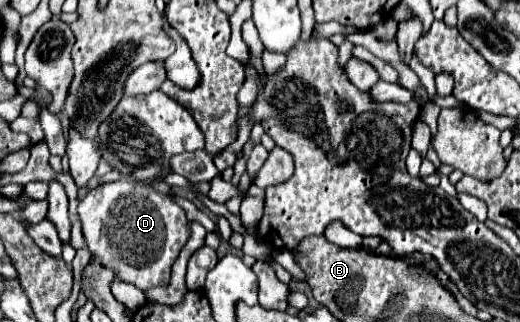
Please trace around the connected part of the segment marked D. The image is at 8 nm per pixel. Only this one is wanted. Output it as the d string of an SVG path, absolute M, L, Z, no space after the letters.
M115 180L89 190L79 200L77 212L89 250L115 270L119 280L135 284L143 292L169 282L171 264L189 240L185 212L169 196L139 182Z

